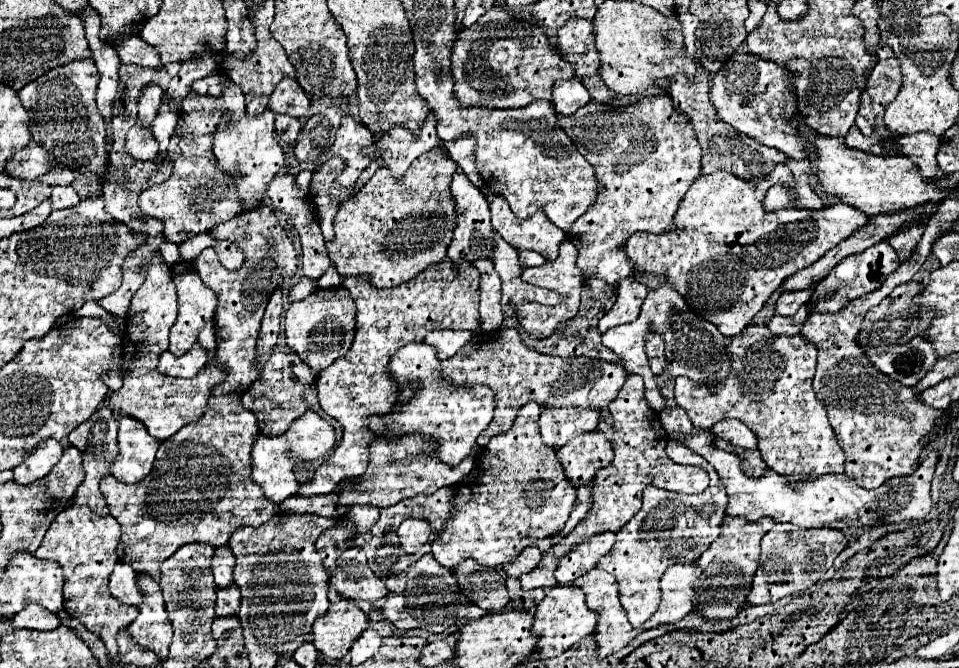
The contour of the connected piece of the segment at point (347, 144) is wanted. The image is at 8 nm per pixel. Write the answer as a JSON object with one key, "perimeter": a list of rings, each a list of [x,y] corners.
{"perimeter":[[[344,115],[342,117],[342,127],[336,133],[336,141],[332,145],[332,155],[340,157],[346,167],[344,175],[340,173],[340,185],[352,187],[360,175],[362,169],[368,167],[368,157],[364,157],[362,149],[374,145],[372,131],[358,123],[354,117]]]}

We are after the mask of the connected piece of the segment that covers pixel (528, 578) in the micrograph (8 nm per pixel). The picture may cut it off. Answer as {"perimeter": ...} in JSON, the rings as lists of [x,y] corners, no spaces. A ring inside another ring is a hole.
{"perimeter":[[[552,547],[550,551],[542,553],[540,565],[538,565],[532,573],[526,573],[524,577],[520,577],[522,589],[554,587],[554,585],[556,585],[554,569],[556,569],[556,565],[558,565],[558,555],[562,555],[562,547]]]}

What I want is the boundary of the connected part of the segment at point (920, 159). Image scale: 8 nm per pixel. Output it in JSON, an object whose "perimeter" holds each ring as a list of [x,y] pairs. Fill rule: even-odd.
{"perimeter":[[[914,133],[914,135],[900,137],[898,143],[902,147],[902,155],[912,157],[912,161],[922,169],[922,177],[926,179],[942,177],[940,167],[936,165],[940,137],[930,135],[930,133]]]}

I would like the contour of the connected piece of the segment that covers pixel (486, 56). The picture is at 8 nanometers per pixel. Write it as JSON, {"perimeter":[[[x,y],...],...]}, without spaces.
{"perimeter":[[[498,7],[486,11],[474,25],[464,29],[452,49],[452,79],[454,79],[454,97],[464,107],[480,105],[490,109],[514,109],[526,107],[536,99],[552,99],[552,85],[556,79],[574,77],[574,67],[560,57],[556,47],[548,41],[548,35],[526,21],[518,21],[508,13],[498,13]]]}

